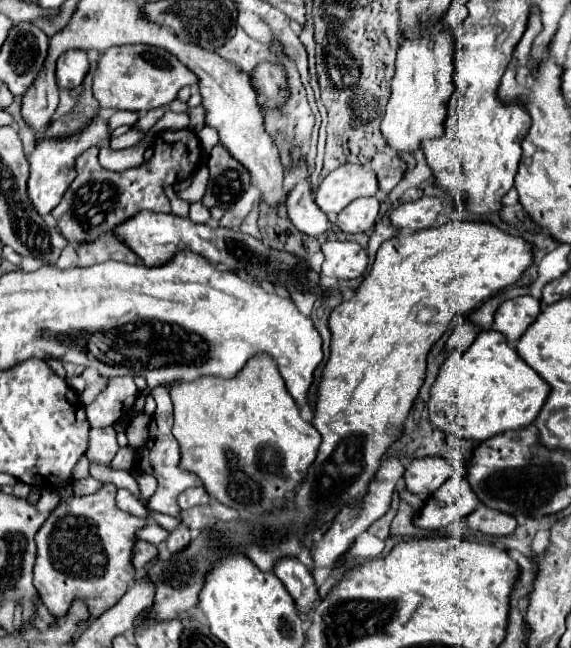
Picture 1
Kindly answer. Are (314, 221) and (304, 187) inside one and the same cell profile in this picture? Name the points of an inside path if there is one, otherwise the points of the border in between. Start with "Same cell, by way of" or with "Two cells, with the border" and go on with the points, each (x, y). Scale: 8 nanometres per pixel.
Same cell, by way of (307, 204)

